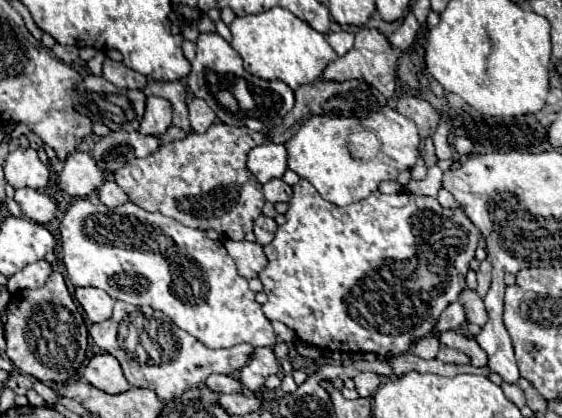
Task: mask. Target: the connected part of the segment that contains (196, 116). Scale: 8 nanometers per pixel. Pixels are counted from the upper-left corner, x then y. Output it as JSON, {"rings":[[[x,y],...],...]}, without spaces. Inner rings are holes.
{"rings":[[[193,98],[189,102],[189,120],[191,120],[191,128],[195,132],[205,132],[217,118],[215,112],[207,106],[207,102],[203,102],[203,98]]]}

